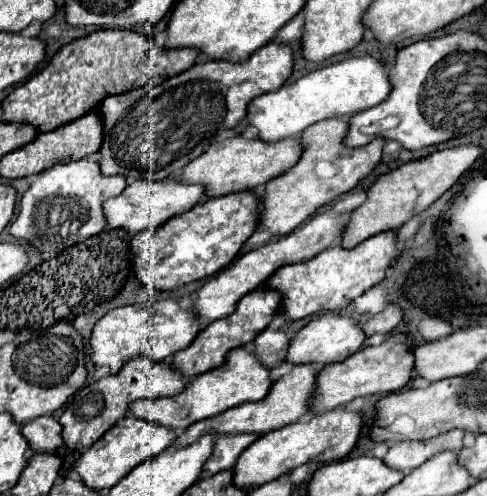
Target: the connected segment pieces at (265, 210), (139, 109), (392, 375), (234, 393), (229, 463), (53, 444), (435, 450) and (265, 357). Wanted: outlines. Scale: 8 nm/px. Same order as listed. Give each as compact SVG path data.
M330 118L308 126L300 134L304 150L298 164L264 186L264 192L260 196L258 226L270 230L272 236L290 234L304 220L316 214L318 208L332 202L340 194L350 192L364 176L368 176L374 170L374 166L380 162L384 140L376 138L374 142L362 148L346 148L342 144L346 130L348 124L342 118Z
M270 42L242 64L224 60L200 62L158 86L108 96L98 108L104 126L102 158L98 162L102 174L134 176L152 182L164 182L164 178L176 176L212 144L220 122L222 130L236 128L246 116L248 102L260 94L278 90L290 74L292 50L286 44Z
M404 334L392 336L380 346L372 348L362 348L348 356L344 362L324 366L318 372L316 378L316 390L312 396L312 412L326 412L338 406L344 406L352 402L354 398L360 396L372 396L372 394L388 394L388 392L398 392L404 384L408 384L414 368L414 356L410 352L410 340Z
M234 348L232 352L226 354L226 362L222 366L196 376L180 394L168 396L168 398L156 398L156 400L136 400L130 404L128 412L136 418L172 428L174 432L180 434L198 420L216 416L244 402L262 400L268 394L270 386L272 382L268 380L268 370L258 362L258 358L246 348Z
M238 434L238 436L218 436L214 442L212 456L202 468L202 476L212 476L220 470L230 470L244 448L248 448L258 436L256 434Z
M40 416L22 424L22 434L32 452L54 452L62 444L62 426L52 416Z
M452 430L424 442L416 442L416 440L396 442L390 446L388 454L384 456L384 462L388 468L408 474L412 472L412 468L418 468L422 462L426 462L434 454L440 454L446 450L458 452L462 448L462 438L464 438L462 430Z
M262 330L254 342L252 342L252 352L264 362L264 366L278 368L284 364L284 350L288 348L290 338L282 330Z

